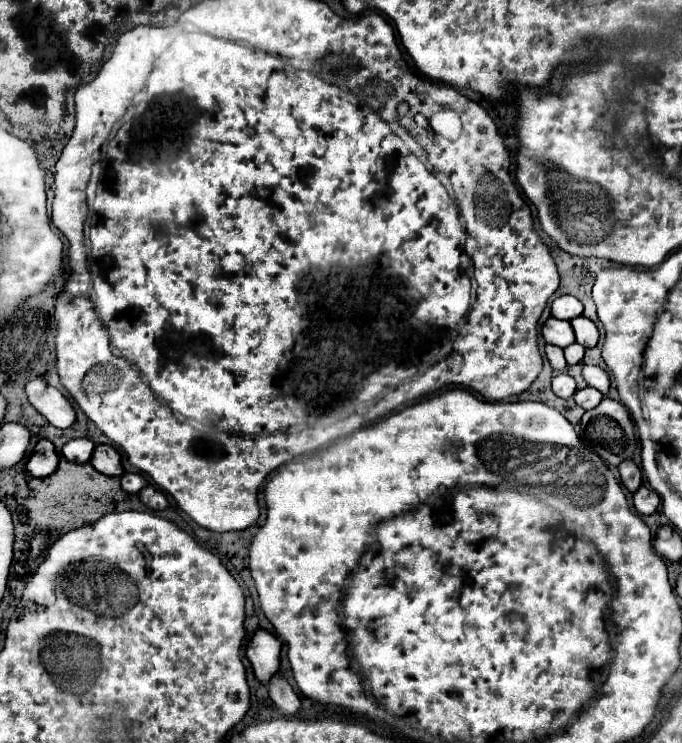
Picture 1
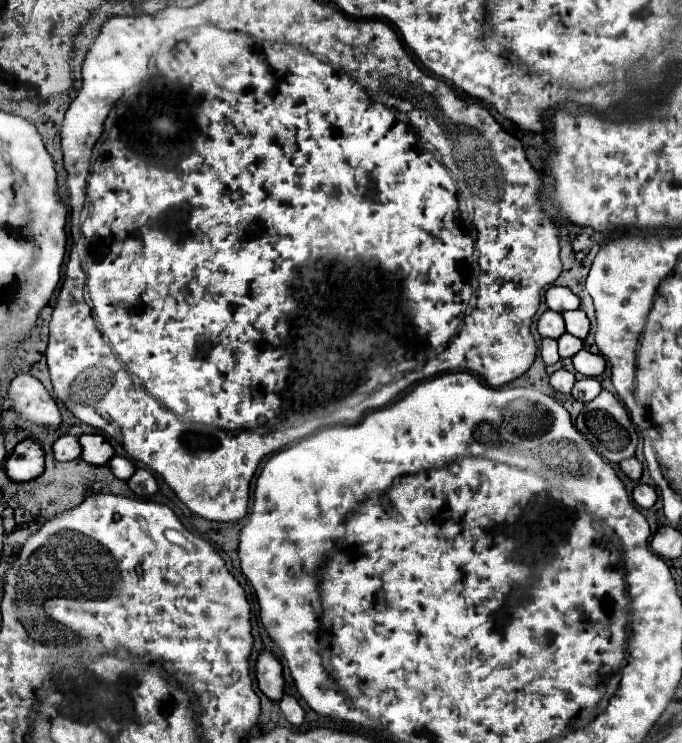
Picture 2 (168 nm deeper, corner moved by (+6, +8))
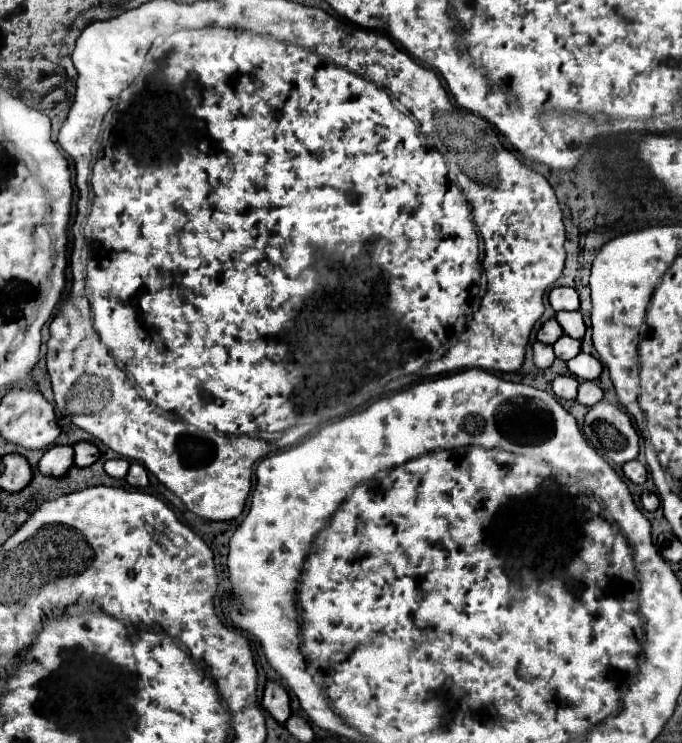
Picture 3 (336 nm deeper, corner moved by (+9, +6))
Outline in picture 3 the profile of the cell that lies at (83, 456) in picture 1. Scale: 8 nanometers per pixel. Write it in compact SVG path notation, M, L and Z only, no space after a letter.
M52 446L40 458L38 470L44 476L60 478L72 468L72 464L74 464L74 450L70 446Z

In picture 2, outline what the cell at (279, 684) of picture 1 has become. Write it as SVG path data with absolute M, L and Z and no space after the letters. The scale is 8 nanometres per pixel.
M283 694L283 700L279 702L285 718L293 724L293 726L301 726L303 724L303 708L299 706L299 702L291 696L291 694Z

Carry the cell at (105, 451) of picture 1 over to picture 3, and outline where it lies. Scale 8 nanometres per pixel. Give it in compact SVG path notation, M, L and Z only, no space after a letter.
M78 442L72 448L74 448L74 464L80 466L80 468L92 466L100 456L98 448L94 444L90 444L90 442Z

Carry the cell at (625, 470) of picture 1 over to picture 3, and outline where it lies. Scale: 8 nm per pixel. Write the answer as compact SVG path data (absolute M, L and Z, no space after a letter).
M638 460L626 462L626 464L622 466L622 470L624 470L624 476L626 476L628 480L632 480L634 484L644 484L644 482L646 482L648 470L646 470L646 466L644 466L644 464L640 464Z

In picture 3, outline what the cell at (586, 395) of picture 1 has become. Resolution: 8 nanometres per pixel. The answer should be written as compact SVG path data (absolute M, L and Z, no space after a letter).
M582 382L580 388L578 388L578 398L576 400L584 406L594 406L602 400L602 390L598 388L596 382Z

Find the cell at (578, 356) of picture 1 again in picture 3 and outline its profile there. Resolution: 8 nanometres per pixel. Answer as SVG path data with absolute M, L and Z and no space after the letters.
M560 336L558 340L556 340L556 344L554 344L554 352L556 352L556 358L560 358L560 360L570 360L570 358L574 358L578 352L580 352L580 340L574 340L574 338L570 338L570 336Z

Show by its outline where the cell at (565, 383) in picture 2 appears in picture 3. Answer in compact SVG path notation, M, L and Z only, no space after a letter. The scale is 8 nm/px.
M556 376L552 382L552 390L558 398L574 400L578 392L578 380L574 376Z

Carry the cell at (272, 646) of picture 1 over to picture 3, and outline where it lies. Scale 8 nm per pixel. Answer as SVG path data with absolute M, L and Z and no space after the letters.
M268 680L266 682L266 690L264 690L264 698L262 698L262 708L268 710L274 716L274 720L284 726L286 718L290 716L288 692L278 682Z

